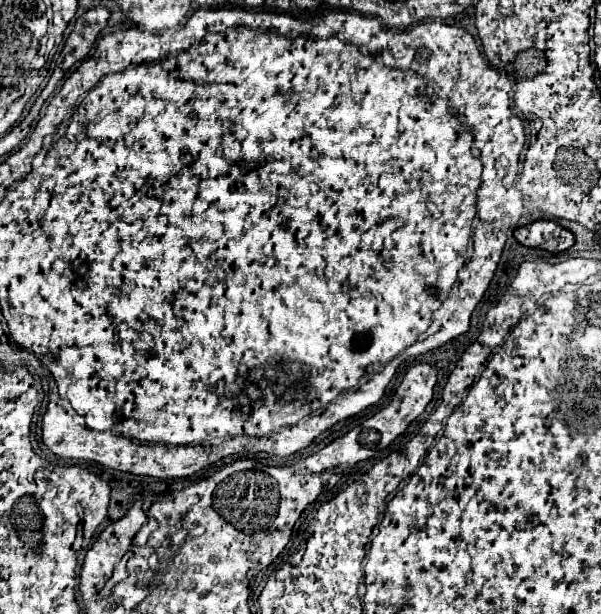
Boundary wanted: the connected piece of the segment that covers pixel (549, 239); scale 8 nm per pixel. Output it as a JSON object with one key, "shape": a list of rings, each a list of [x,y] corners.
{"shape":[[[538,220],[514,230],[514,238],[524,246],[548,250],[552,254],[564,252],[574,244],[574,234],[550,220]]]}

